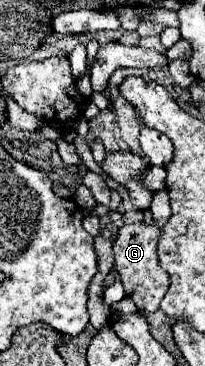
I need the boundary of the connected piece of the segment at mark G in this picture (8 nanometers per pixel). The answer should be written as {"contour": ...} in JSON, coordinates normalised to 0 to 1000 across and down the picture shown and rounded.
{"contour":[[[639,609],[600,615],[551,653],[551,735],[580,746],[590,773],[610,784],[620,811],[639,811],[678,844],[678,855],[737,855],[776,844],[776,828],[795,806],[824,790],[824,751],[766,713],[766,658],[776,658],[776,626],[756,609]]]}

